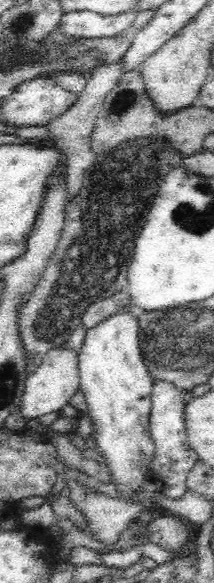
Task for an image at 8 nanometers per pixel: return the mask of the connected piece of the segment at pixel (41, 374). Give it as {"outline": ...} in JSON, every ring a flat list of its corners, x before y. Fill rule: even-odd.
{"outline":[[65,343,52,347,43,357,37,371,29,375,21,403,21,417,25,420,37,419,41,416,59,412,75,397,80,389,80,373,78,367,79,352,69,349]]}

